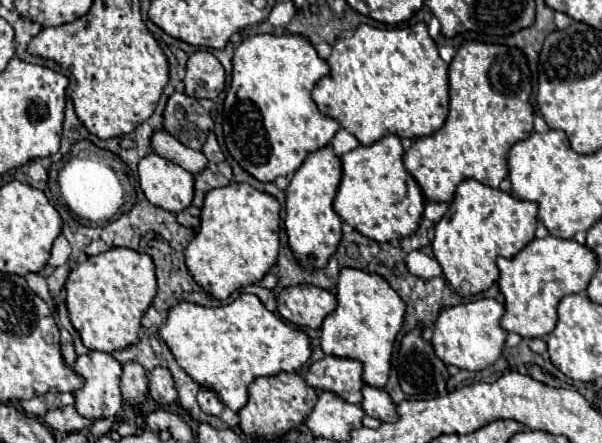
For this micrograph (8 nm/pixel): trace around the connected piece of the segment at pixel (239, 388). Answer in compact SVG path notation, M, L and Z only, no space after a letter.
M240 294L234 302L216 308L204 308L200 304L180 302L168 312L166 324L160 328L160 338L168 344L176 362L200 386L214 388L222 396L224 404L236 412L248 402L248 386L252 384L252 380L256 380L258 376L272 376L278 372L296 372L312 354L306 332L286 324L274 312L266 310L266 306L254 294Z

